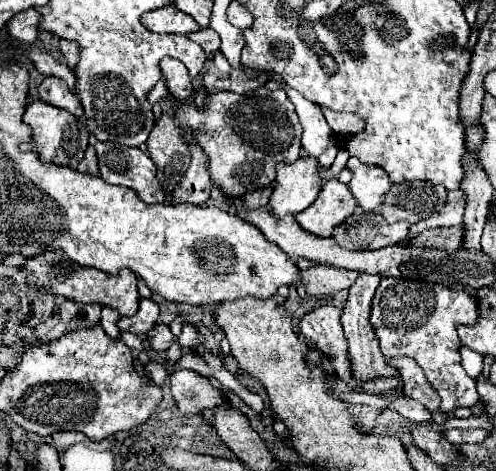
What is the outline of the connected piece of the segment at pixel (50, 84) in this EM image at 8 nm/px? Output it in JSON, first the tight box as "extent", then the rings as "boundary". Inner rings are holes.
{"extent":[38,78,82,116],"boundary":[[[44,78],[44,82],[38,86],[38,94],[40,94],[40,100],[58,108],[66,108],[74,116],[82,116],[80,100],[76,94],[68,90],[66,82],[58,78]]]}

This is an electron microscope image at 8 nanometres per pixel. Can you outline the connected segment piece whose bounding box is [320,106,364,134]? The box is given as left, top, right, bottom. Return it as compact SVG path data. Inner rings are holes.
M320 106L326 122L330 124L330 128L338 134L354 134L358 130L362 130L364 126L364 120L356 114L342 114L342 112L334 112L334 110L328 110L326 106Z

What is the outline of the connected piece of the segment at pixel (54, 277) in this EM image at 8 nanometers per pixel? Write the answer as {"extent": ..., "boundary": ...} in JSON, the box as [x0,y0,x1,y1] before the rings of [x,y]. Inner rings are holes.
{"extent":[24,252,140,316],"boundary":[[[46,252],[46,254],[40,254],[40,256],[34,256],[34,258],[28,258],[24,262],[26,270],[34,276],[34,282],[38,286],[46,286],[52,294],[62,294],[70,300],[76,300],[76,302],[98,302],[102,306],[110,306],[114,310],[118,310],[122,316],[134,316],[138,312],[138,300],[140,300],[140,294],[136,290],[136,276],[130,272],[130,270],[122,270],[118,276],[112,276],[112,274],[106,274],[102,270],[96,270],[96,268],[88,268],[88,266],[80,266],[78,262],[72,262],[72,260],[62,260],[58,262],[58,252]]]}

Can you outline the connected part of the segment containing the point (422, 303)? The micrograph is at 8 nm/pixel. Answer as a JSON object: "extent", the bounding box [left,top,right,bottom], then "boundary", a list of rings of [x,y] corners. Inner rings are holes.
{"extent":[370,276,479,414],"boundary":[[[392,276],[382,278],[370,312],[370,324],[376,332],[386,364],[390,364],[392,358],[412,356],[440,396],[440,410],[446,414],[452,414],[462,406],[472,408],[479,402],[476,382],[461,366],[459,349],[462,343],[456,334],[458,326],[472,326],[477,318],[477,300],[466,290],[450,290],[432,282],[428,284],[422,280],[404,280]]]}

